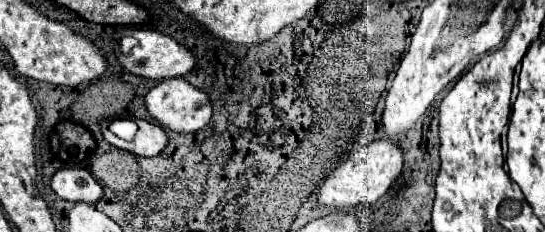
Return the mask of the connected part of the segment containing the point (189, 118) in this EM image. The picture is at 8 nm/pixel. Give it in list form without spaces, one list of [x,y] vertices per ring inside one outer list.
[[[165,79],[159,85],[155,85],[147,95],[145,95],[145,107],[147,113],[161,125],[177,133],[193,133],[205,127],[211,119],[211,103],[209,97],[189,85],[185,79]]]

